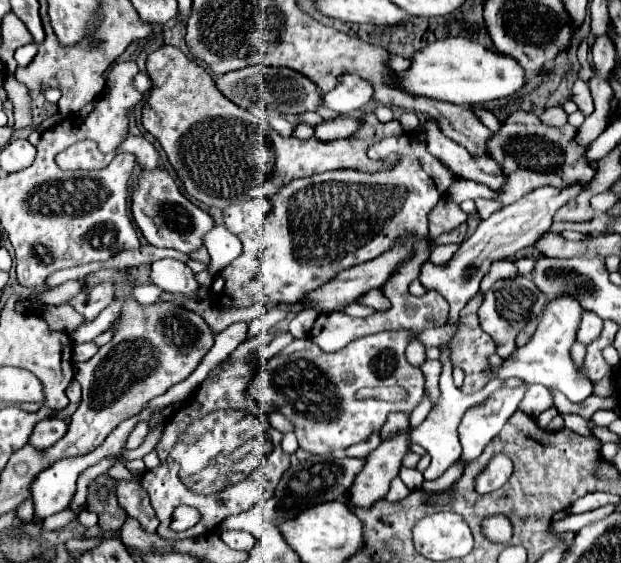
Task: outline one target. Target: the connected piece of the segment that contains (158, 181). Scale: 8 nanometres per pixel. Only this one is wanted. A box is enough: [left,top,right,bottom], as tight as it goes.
[131,168,213,252]

